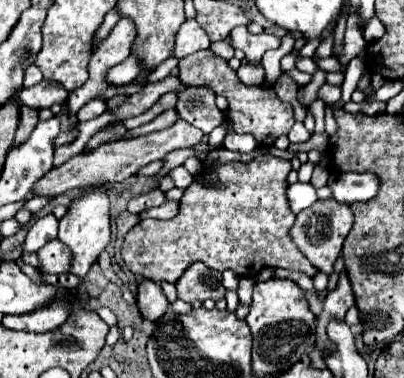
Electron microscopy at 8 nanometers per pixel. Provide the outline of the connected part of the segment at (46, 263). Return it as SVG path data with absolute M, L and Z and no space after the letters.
M59 240L43 246L37 256L41 260L41 270L47 274L61 274L67 270L67 248L63 248Z

